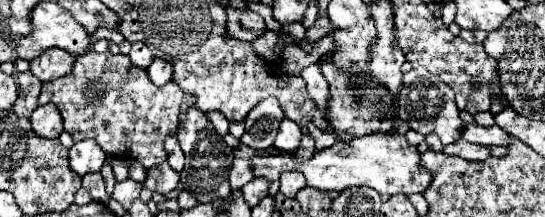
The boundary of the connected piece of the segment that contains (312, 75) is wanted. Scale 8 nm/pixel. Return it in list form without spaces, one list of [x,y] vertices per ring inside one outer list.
[[[313,64],[301,72],[301,78],[307,82],[307,92],[317,104],[317,108],[327,114],[327,100],[329,100],[329,82],[321,74],[319,64]]]

